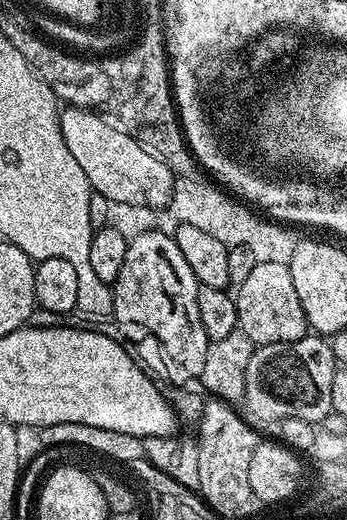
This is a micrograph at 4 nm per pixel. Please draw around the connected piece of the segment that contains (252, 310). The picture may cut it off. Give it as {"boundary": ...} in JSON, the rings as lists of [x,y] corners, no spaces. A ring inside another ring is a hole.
{"boundary":[[[267,261],[257,263],[235,291],[237,303],[237,326],[254,345],[272,343],[298,343],[310,330],[303,305],[299,305],[299,293],[295,293],[295,281],[291,281],[288,263]]]}

